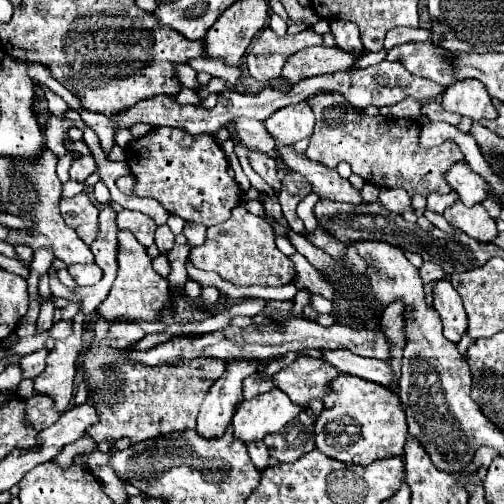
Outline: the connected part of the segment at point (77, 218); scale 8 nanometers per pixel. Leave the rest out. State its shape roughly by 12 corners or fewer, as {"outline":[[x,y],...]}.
{"outline":[[87,194],[61,200],[61,216],[85,244],[99,236],[99,208]]}

